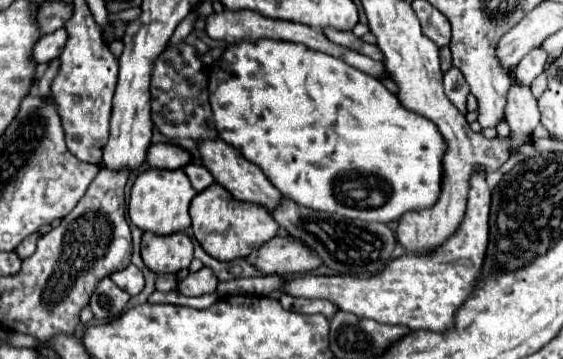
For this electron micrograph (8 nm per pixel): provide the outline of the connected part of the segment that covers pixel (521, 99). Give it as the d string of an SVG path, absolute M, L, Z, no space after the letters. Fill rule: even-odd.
M514 71L510 73L510 79L512 79L512 85L508 91L504 117L510 123L510 135L512 135L514 147L520 147L526 141L526 135L534 131L534 127L540 123L540 111L534 95L530 93L530 87L518 85L514 81Z

